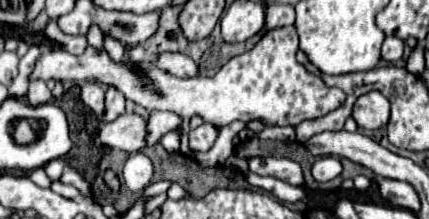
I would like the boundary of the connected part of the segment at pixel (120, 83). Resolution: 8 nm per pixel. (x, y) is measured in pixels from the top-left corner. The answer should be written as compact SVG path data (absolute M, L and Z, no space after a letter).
M287 25L287 27L279 27L273 31L267 31L261 41L251 49L245 51L237 57L233 57L231 61L227 61L219 73L215 77L193 77L193 79L179 79L167 71L157 69L155 65L143 65L143 63L135 63L133 61L113 61L103 49L97 51L95 47L87 47L83 55L71 55L65 49L53 49L41 55L39 65L35 67L35 73L31 73L31 81L33 79L55 79L55 81L73 81L79 83L83 81L97 81L97 83L105 83L105 85L115 85L127 99L147 107L147 109L161 109L161 111L173 111L179 117L193 117L199 115L203 119L203 123L213 125L215 129L221 129L233 121L251 121L251 119L259 119L265 125L299 125L305 119L315 119L321 115L327 115L329 111L337 109L343 101L345 101L345 93L337 87L327 87L323 83L323 79L311 71L307 71L297 59L295 53L299 49L299 39L295 33L295 27Z

